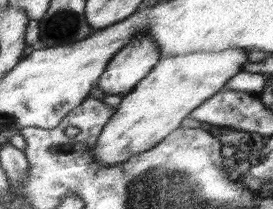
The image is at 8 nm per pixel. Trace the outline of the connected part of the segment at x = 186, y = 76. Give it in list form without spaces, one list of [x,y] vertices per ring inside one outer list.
[[[232,47],[221,52],[190,53],[165,56],[141,82],[124,96],[92,149],[94,161],[115,165],[134,155],[149,151],[180,127],[181,120],[202,105],[206,99],[223,90],[227,82],[249,62],[249,49]]]

